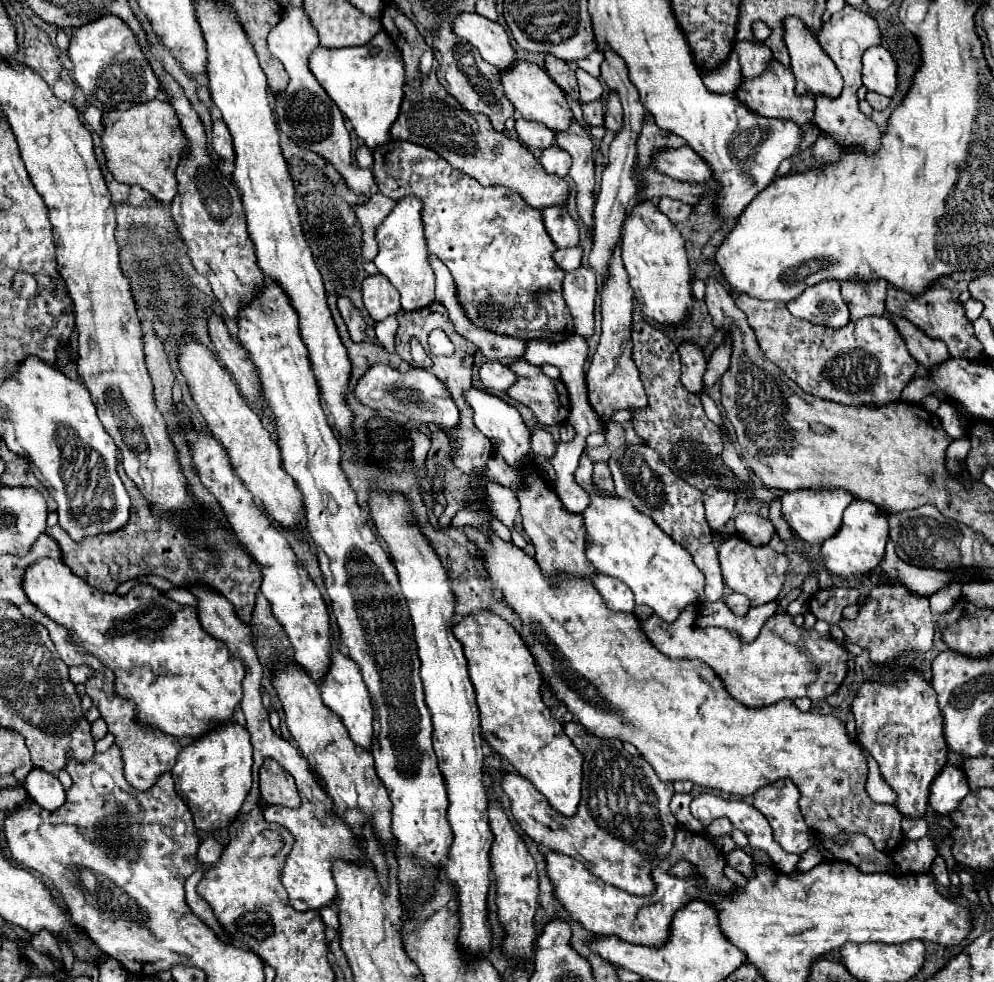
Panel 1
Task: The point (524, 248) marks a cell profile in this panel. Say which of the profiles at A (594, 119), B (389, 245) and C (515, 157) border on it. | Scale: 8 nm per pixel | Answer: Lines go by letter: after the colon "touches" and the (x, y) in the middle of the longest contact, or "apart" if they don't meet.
A: apart
B: touches (421, 217)
C: touches (467, 173)

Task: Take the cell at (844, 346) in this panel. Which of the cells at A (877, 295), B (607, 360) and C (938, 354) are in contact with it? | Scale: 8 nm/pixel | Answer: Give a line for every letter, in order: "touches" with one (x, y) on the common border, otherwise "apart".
A: touches (867, 317)
B: apart
C: touches (902, 339)

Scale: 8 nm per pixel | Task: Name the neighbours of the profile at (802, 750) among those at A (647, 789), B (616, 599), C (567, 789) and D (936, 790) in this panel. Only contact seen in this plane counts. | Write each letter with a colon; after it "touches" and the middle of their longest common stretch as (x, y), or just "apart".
A: touches (595, 734)
B: touches (607, 603)
C: touches (531, 656)
D: apart

